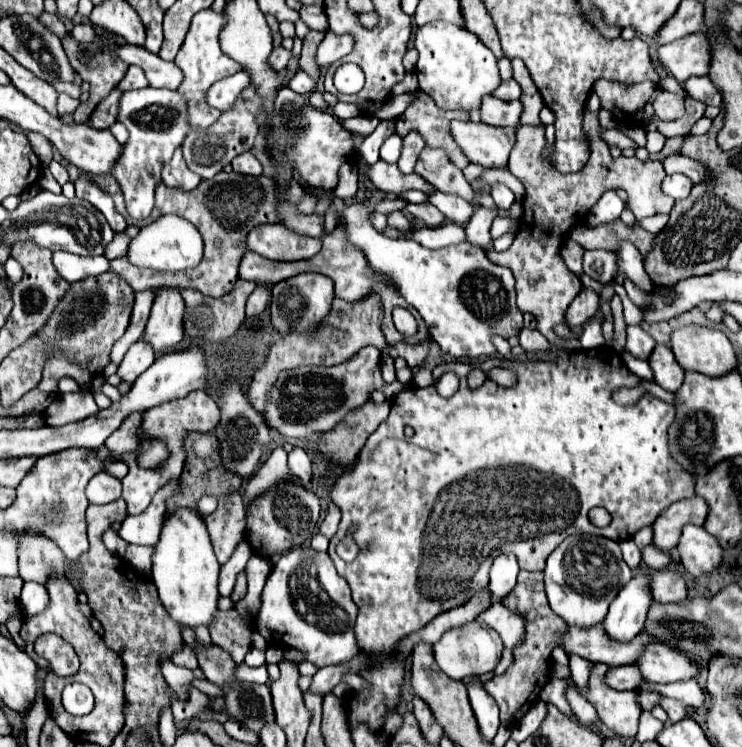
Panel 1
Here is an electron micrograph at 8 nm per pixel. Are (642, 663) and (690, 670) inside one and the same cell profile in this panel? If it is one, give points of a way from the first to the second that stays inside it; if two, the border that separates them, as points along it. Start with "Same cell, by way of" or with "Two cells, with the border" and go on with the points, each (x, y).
Same cell, by way of (650, 667)

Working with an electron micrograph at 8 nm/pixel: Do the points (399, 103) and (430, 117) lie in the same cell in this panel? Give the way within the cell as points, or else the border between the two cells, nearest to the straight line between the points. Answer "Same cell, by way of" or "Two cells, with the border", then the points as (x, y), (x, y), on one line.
Two cells, with the border (401, 117), (407, 110), (407, 107), (415, 101), (413, 93)

